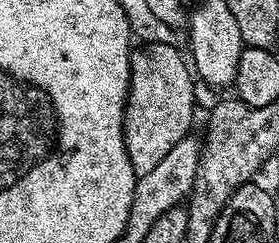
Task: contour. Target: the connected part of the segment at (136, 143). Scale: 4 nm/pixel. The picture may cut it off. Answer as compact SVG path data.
M146 43L136 46L129 56L129 89L124 111L124 148L132 171L138 178L146 176L163 161L179 141L188 138L195 113L195 79L176 44Z

